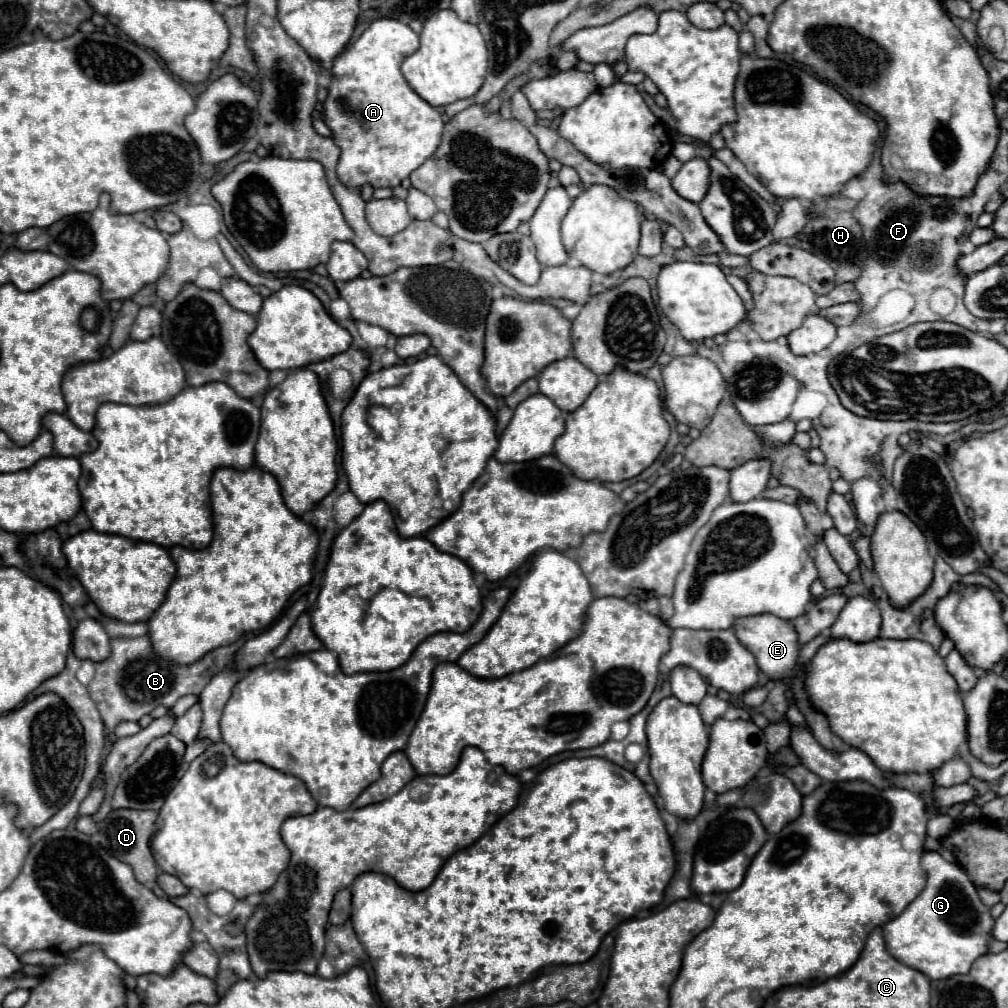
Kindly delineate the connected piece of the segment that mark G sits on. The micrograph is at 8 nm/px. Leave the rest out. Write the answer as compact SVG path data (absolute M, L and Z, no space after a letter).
M924 851L922 865L928 871L926 887L896 919L882 927L886 949L898 961L926 973L930 979L968 973L972 963L988 953L988 943L994 939L990 907L980 901L960 863L946 861L938 851Z

